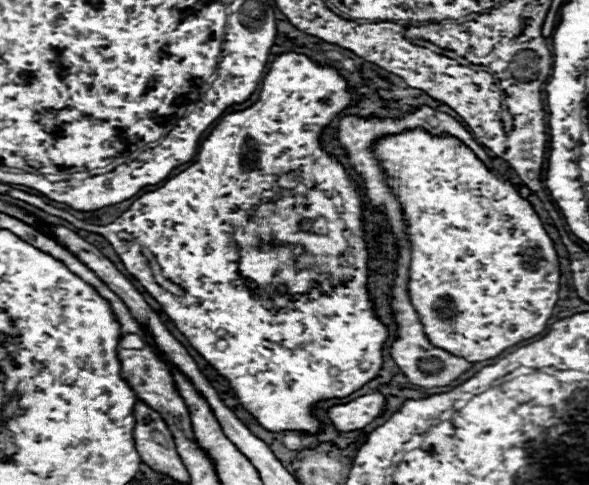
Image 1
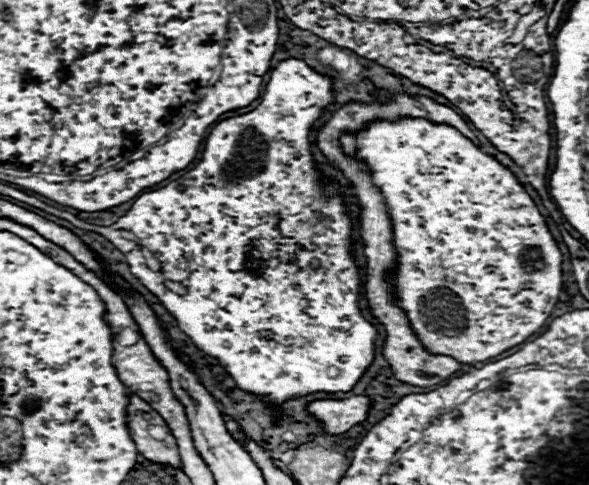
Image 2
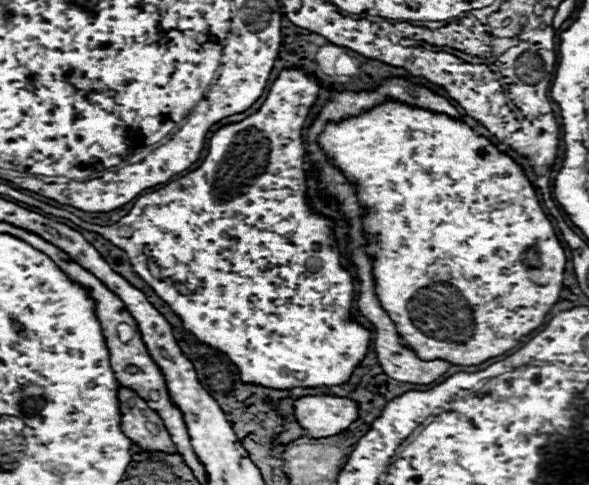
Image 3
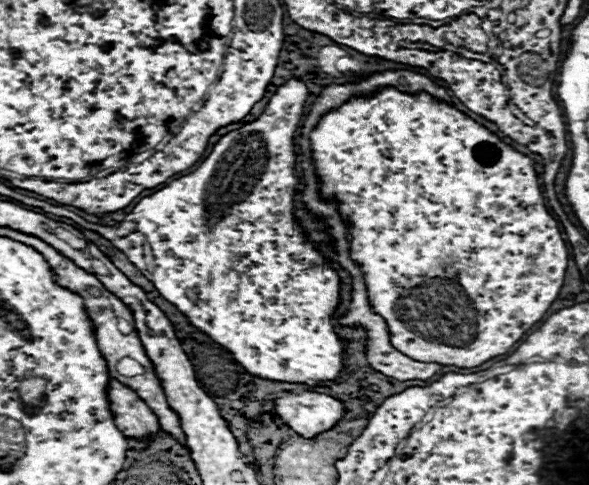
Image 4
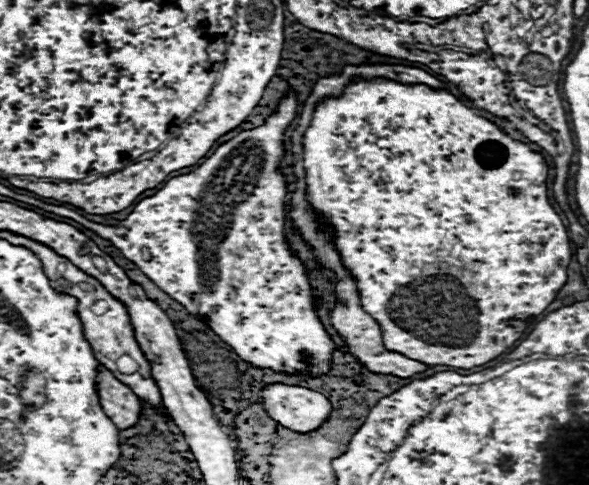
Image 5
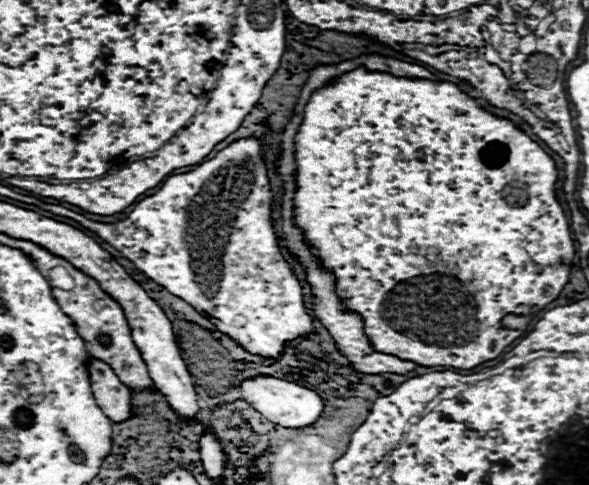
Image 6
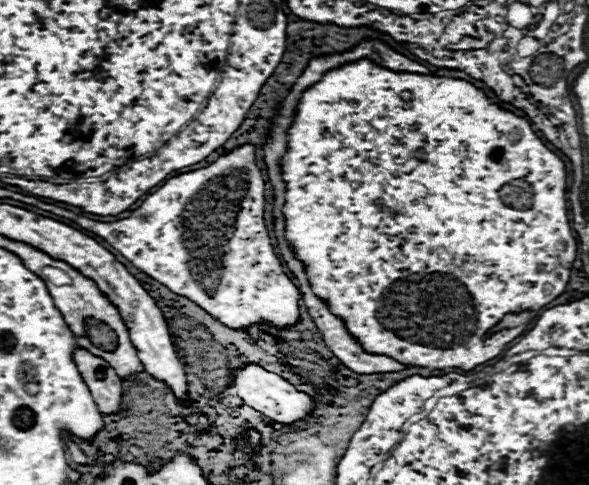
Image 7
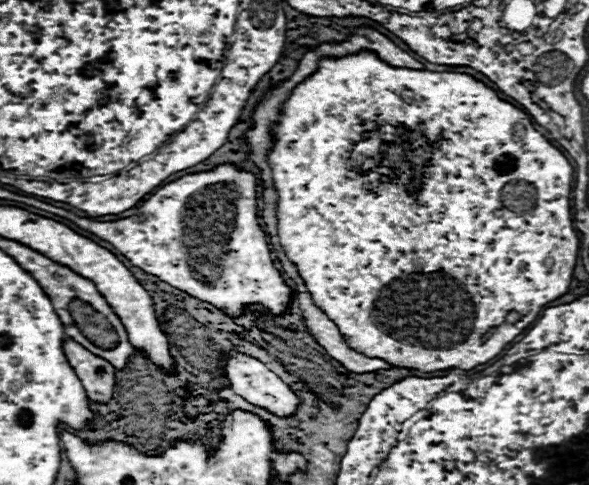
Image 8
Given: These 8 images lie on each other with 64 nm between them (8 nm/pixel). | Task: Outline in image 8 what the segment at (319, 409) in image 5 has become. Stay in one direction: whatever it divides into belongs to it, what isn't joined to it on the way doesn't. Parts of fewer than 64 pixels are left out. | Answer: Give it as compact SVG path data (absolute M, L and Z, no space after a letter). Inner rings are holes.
M236 350L228 352L226 354L226 360L224 360L224 376L228 378L230 388L238 396L242 396L250 404L260 406L260 408L266 408L266 410L270 410L270 412L274 412L278 416L288 416L298 406L298 398L294 396L294 392L272 370L268 370L258 358L252 358L252 356L242 354L242 352L236 352Z

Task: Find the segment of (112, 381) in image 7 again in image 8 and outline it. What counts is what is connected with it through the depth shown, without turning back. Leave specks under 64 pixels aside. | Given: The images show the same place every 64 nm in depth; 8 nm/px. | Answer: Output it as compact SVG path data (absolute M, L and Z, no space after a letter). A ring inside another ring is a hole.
M72 338L64 340L64 354L76 370L86 394L96 402L108 402L114 394L114 368L104 358L88 352Z

